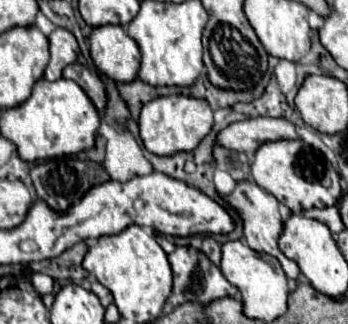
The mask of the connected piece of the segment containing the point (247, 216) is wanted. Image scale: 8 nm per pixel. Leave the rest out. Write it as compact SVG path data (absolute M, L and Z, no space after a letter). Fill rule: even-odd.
M238 181L236 183L236 189L232 193L220 193L220 197L236 211L236 215L242 219L242 227L244 227L244 239L248 241L248 245L258 251L258 253L266 253L266 255L272 255L280 261L284 273L290 277L290 279L296 279L300 269L294 261L290 261L280 249L278 249L278 237L282 233L282 215L280 215L280 203L276 201L274 195L266 193L264 189L260 189L254 181Z

